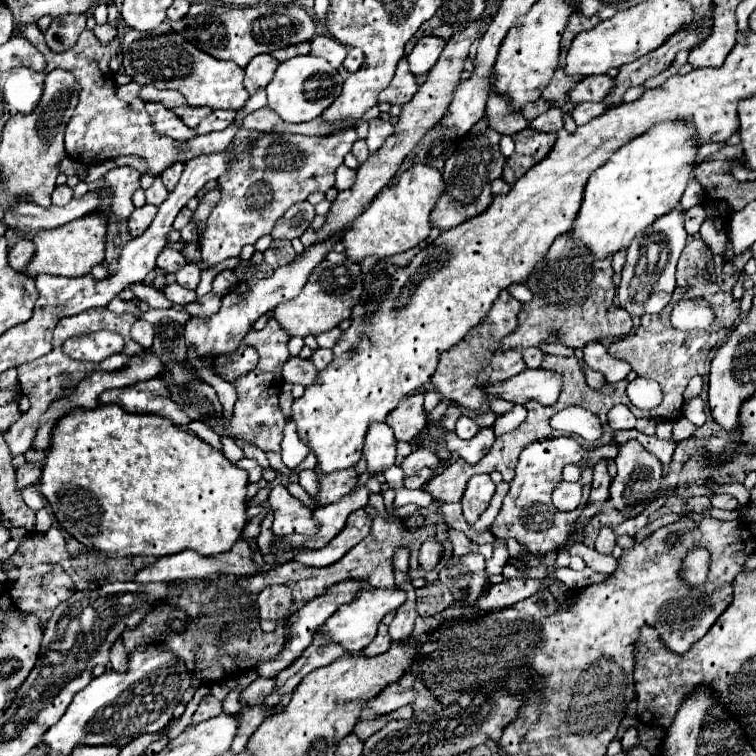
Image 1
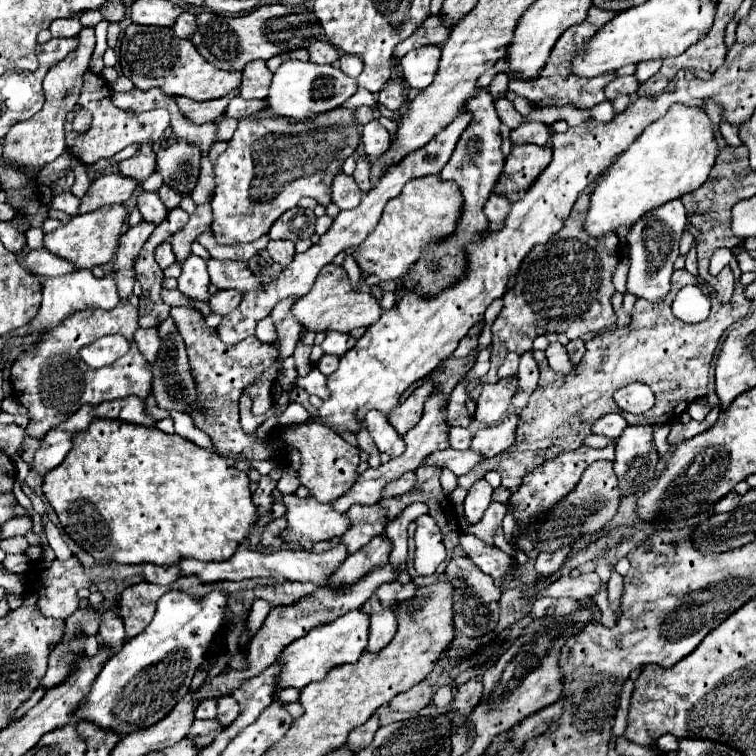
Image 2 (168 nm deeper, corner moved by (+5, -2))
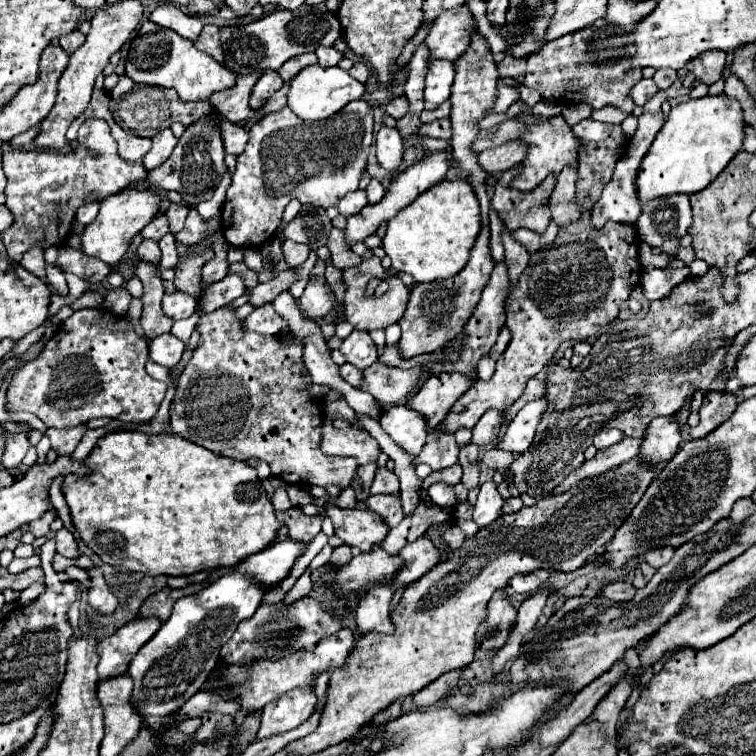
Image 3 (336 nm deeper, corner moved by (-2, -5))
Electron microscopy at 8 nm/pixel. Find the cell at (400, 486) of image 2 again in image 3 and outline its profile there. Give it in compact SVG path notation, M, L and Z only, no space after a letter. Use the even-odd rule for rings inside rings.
M377 468L375 480L371 484L371 494L389 494L389 496L399 496L399 478L395 472L387 468Z

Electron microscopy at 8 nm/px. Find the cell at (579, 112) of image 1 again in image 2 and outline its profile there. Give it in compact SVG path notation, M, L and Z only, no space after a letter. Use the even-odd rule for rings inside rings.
M604 101L604 103L596 105L596 107L592 109L592 117L594 117L596 121L600 121L600 123L610 123L610 121L614 119L614 111L612 111L610 101Z

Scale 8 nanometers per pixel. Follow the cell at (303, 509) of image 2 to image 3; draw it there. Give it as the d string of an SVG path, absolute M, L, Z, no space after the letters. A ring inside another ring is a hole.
M327 504L325 514L333 522L335 536L339 536L347 546L357 546L361 552L371 550L389 532L389 528L381 524L377 514L371 510L339 508L335 504Z

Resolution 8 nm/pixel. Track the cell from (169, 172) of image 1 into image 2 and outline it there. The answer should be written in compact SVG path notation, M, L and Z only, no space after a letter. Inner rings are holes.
M162 185L160 191L158 191L158 195L160 195L160 199L162 199L162 203L166 205L168 211L176 209L180 205L180 201L182 201L182 197L176 191L172 191L168 185Z

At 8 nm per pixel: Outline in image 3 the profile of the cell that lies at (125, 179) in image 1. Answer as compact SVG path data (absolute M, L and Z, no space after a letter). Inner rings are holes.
M163 128L163 130L159 130L159 132L151 138L151 142L153 142L153 146L151 146L151 150L145 154L145 158L143 158L145 170L153 170L153 168L157 168L159 164L163 164L163 162L171 156L171 152L173 152L173 148L175 148L175 144L177 144L177 138L173 136L173 132L171 132L169 128Z

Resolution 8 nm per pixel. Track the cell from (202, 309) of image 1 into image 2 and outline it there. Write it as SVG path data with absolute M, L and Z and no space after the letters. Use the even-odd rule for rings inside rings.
M218 291L208 301L212 307L212 313L228 315L230 311L234 311L234 307L238 307L238 303L242 301L242 295L244 291Z

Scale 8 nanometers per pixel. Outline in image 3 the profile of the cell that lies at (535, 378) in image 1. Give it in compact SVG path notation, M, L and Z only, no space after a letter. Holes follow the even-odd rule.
M487 410L477 426L473 428L473 442L475 444L489 444L493 442L501 432L501 412L499 410Z

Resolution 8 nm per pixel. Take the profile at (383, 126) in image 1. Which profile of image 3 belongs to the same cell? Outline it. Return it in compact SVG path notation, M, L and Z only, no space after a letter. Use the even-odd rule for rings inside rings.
M383 126L375 136L375 150L377 150L379 164L387 172L397 170L397 166L401 164L401 158L403 158L403 150L405 150L401 134L395 128Z

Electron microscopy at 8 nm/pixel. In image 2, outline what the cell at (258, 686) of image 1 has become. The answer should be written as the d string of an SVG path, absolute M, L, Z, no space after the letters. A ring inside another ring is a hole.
M222 697L218 701L218 713L216 713L216 721L222 723L222 727L228 727L238 715L238 703L234 701L234 697Z

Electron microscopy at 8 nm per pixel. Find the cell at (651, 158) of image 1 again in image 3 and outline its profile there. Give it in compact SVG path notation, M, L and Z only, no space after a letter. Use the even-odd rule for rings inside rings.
M703 96L699 100L687 100L673 106L667 122L655 136L637 170L635 182L639 202L647 204L653 198L671 194L691 196L701 192L741 150L743 128L745 120L741 104L729 96Z

